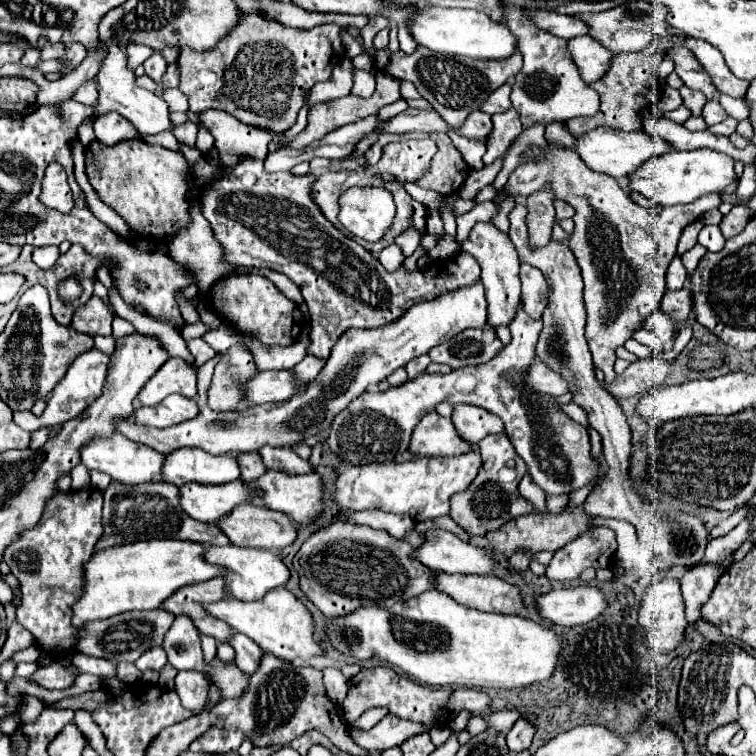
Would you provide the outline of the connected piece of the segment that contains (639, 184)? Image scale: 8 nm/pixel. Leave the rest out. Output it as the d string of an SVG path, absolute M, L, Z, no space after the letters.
M710 148L698 150L672 150L660 156L648 158L640 168L628 174L628 190L642 194L644 198L672 206L672 204L688 204L702 194L712 194L734 182L734 160L722 152Z

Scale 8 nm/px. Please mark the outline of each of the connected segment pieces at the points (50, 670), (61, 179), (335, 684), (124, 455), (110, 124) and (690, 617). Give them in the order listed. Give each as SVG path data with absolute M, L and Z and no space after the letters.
M50 662L46 666L42 666L40 670L36 670L30 680L42 688L48 688L48 690L64 690L68 686L72 686L74 682L74 676L68 674L68 668L58 664L58 662Z
M50 164L46 176L42 180L42 204L48 208L70 212L73 208L73 196L67 182L67 175L60 164Z
M324 668L322 672L324 672L326 696L334 704L342 704L342 700L346 698L346 692L348 692L348 680L344 678L344 674L338 668Z
M112 434L108 438L94 438L88 444L84 444L80 448L80 456L82 462L86 464L88 470L100 470L112 476L114 482L122 482L122 484L144 484L144 482L152 482L160 476L160 464L164 462L164 456L144 444L136 444L132 440L126 440L126 436L120 434Z
M108 112L98 116L94 120L94 134L102 144L108 144L108 146L114 146L124 140L140 138L140 132L118 112Z
M702 564L700 568L686 570L682 578L682 598L686 606L686 620L690 626L696 626L702 620L700 608L708 602L720 574L724 568L716 568L712 564Z

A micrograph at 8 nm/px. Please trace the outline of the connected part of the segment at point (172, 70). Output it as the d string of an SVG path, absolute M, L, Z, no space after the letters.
M170 64L166 74L164 74L164 88L178 88L180 78L178 78L178 64Z

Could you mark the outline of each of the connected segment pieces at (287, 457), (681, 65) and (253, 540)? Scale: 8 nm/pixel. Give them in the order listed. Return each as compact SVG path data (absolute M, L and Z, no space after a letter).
M264 446L258 450L262 456L262 462L268 470L280 470L288 474L306 474L312 470L308 460L302 460L292 448L274 448L274 446Z
M678 46L678 48L672 48L666 58L672 58L674 64L676 64L676 74L682 78L682 82L686 82L688 88L694 88L694 90L700 90L706 100L714 100L718 90L714 86L714 82L710 80L710 76L704 72L704 68L700 66L700 62L696 60L696 56L684 48L684 46Z
M238 504L230 514L220 518L216 526L230 538L230 542L236 544L250 544L246 548L264 548L264 550L282 550L284 546L292 544L296 540L296 526L290 522L288 516L276 510L268 510L264 506L256 504Z

